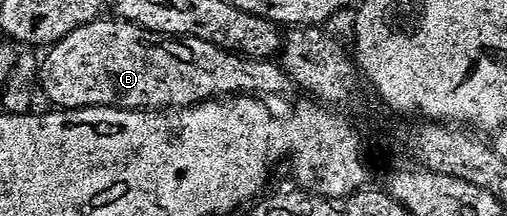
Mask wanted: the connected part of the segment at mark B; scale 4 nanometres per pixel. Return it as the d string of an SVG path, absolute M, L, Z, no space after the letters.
M101 17L92 20L92 22L82 25L78 29L74 29L70 33L66 33L66 37L62 37L57 43L51 44L47 48L48 51L38 63L38 87L39 90L46 93L49 104L55 105L57 108L65 107L127 107L129 109L175 109L178 107L188 107L191 103L201 103L204 99L215 99L226 95L235 95L243 93L246 95L255 95L257 97L280 97L290 89L293 90L294 84L288 78L288 74L279 62L269 61L266 59L250 59L243 55L236 54L235 51L227 51L218 45L214 45L210 41L202 41L198 37L190 37L189 35L159 35L156 31L151 31L145 27L140 27L137 23L129 23L126 19L119 17Z

